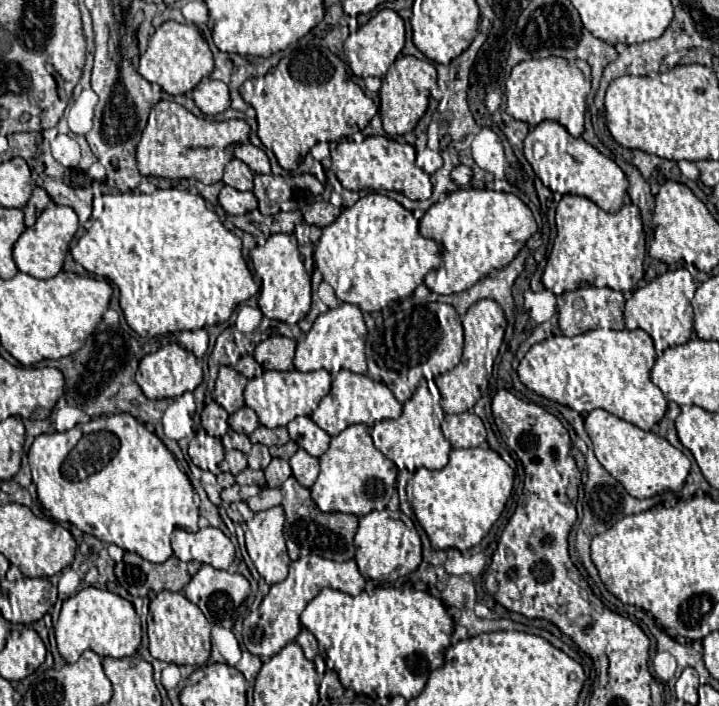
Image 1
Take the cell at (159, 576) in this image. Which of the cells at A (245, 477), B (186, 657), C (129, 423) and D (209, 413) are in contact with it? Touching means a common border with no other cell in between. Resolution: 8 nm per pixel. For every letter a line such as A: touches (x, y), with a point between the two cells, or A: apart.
A: apart
B: touches (165, 590)
C: touches (148, 560)
D: apart

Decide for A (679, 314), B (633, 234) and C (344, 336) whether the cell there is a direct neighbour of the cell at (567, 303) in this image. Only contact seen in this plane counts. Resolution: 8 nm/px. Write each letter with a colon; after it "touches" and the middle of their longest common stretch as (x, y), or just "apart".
A: touches (623, 318)
B: touches (592, 285)
C: apart

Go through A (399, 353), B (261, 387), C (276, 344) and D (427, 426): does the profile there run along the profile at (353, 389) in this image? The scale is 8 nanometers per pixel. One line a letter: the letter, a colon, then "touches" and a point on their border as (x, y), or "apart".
A: touches (386, 386)
B: touches (323, 398)
C: apart
D: touches (389, 418)

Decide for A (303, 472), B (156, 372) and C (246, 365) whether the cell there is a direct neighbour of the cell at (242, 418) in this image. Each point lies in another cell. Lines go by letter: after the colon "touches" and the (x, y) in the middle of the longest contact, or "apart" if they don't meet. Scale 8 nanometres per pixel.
A: apart
B: apart
C: apart

